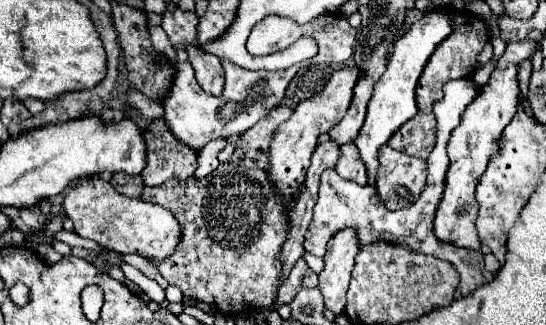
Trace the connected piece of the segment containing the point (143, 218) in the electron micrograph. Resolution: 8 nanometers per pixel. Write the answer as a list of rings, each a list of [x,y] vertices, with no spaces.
[[[83,177],[67,195],[63,201],[65,215],[73,221],[75,233],[79,237],[87,237],[97,241],[99,245],[117,251],[117,253],[135,253],[145,259],[167,259],[173,255],[177,243],[181,241],[181,225],[173,217],[173,213],[161,205],[151,205],[141,199],[131,199],[125,195],[119,195],[111,183],[95,179],[95,177]]]

